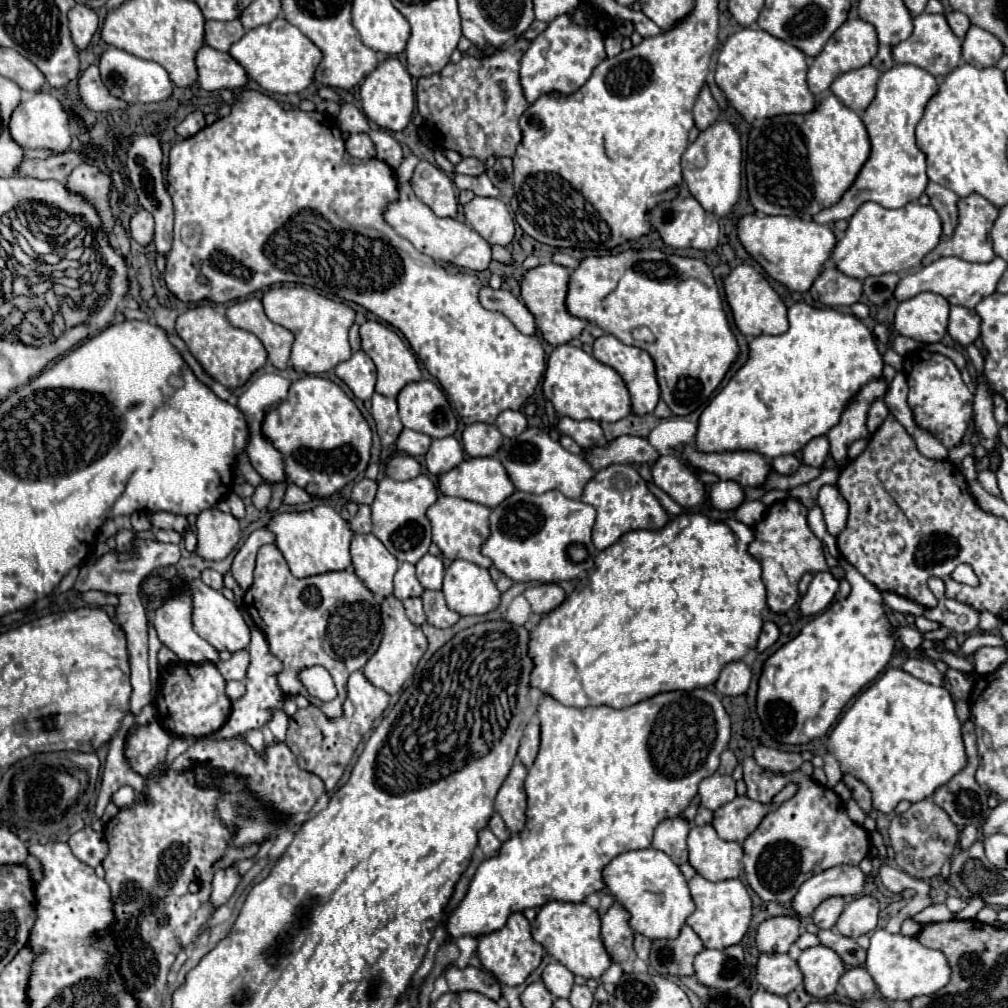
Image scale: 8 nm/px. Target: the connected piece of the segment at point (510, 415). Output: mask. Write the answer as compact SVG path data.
M503 411L497 421L495 421L497 429L501 431L503 437L517 437L521 431L525 431L527 427L527 419L523 413L519 411Z

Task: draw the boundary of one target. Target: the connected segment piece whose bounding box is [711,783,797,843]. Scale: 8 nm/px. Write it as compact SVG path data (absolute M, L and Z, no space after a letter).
M789 783L779 795L775 795L773 803L769 805L753 803L753 799L749 797L735 797L733 801L713 811L711 825L715 827L717 835L723 841L743 843L757 829L757 823L761 823L761 815L765 815L765 811L777 809L783 801L791 799L795 793L797 793L797 787Z

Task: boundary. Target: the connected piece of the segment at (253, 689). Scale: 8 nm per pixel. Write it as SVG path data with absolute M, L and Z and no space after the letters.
M257 627L251 631L251 643L249 643L247 651L251 655L251 663L249 663L247 675L245 675L247 693L239 701L233 703L231 719L215 733L215 737L227 737L229 739L233 735L245 735L247 731L265 725L271 717L273 707L283 707L283 695L281 695L281 689L277 687L277 673L283 667L281 667L281 661L275 655L269 655L269 647L265 643L265 637Z

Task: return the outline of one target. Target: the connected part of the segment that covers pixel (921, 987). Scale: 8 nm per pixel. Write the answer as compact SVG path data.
M877 929L871 935L865 969L873 977L879 993L891 1001L909 1001L917 995L931 995L949 983L949 963L941 951L929 951L915 937L891 935L885 929Z

